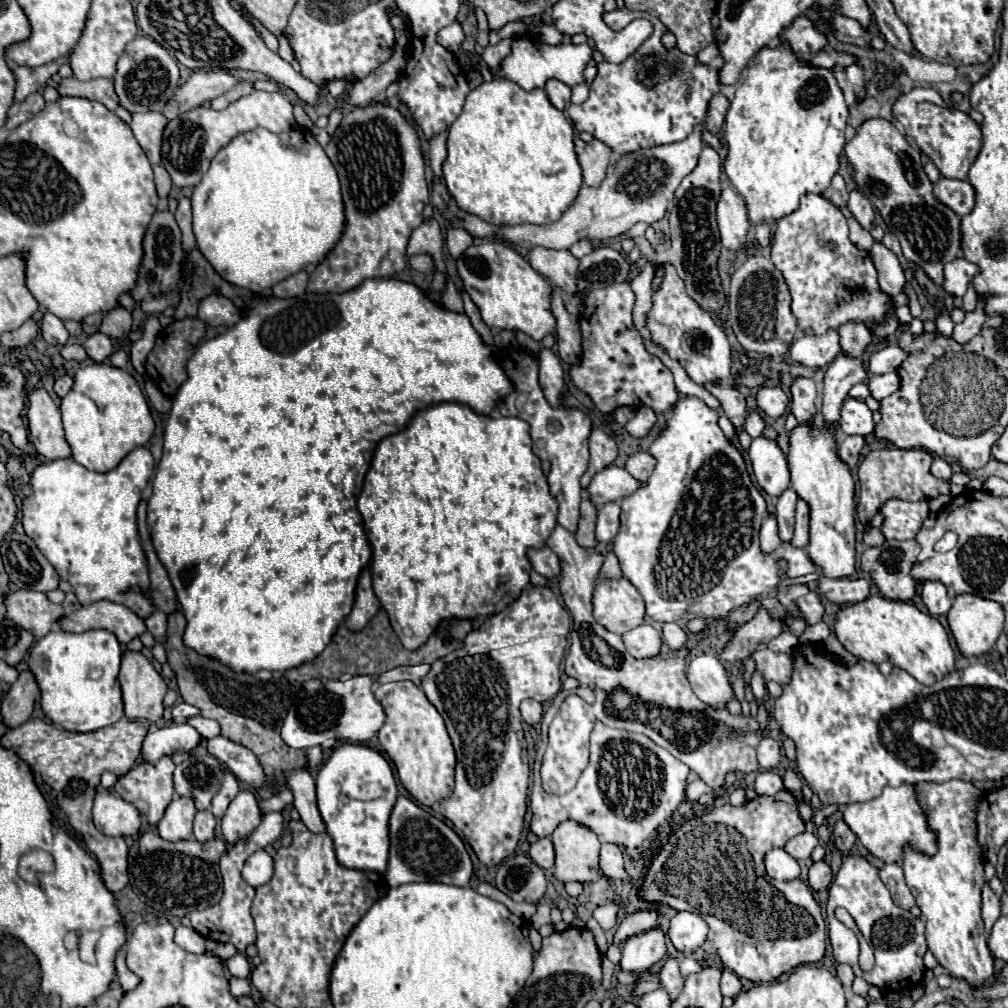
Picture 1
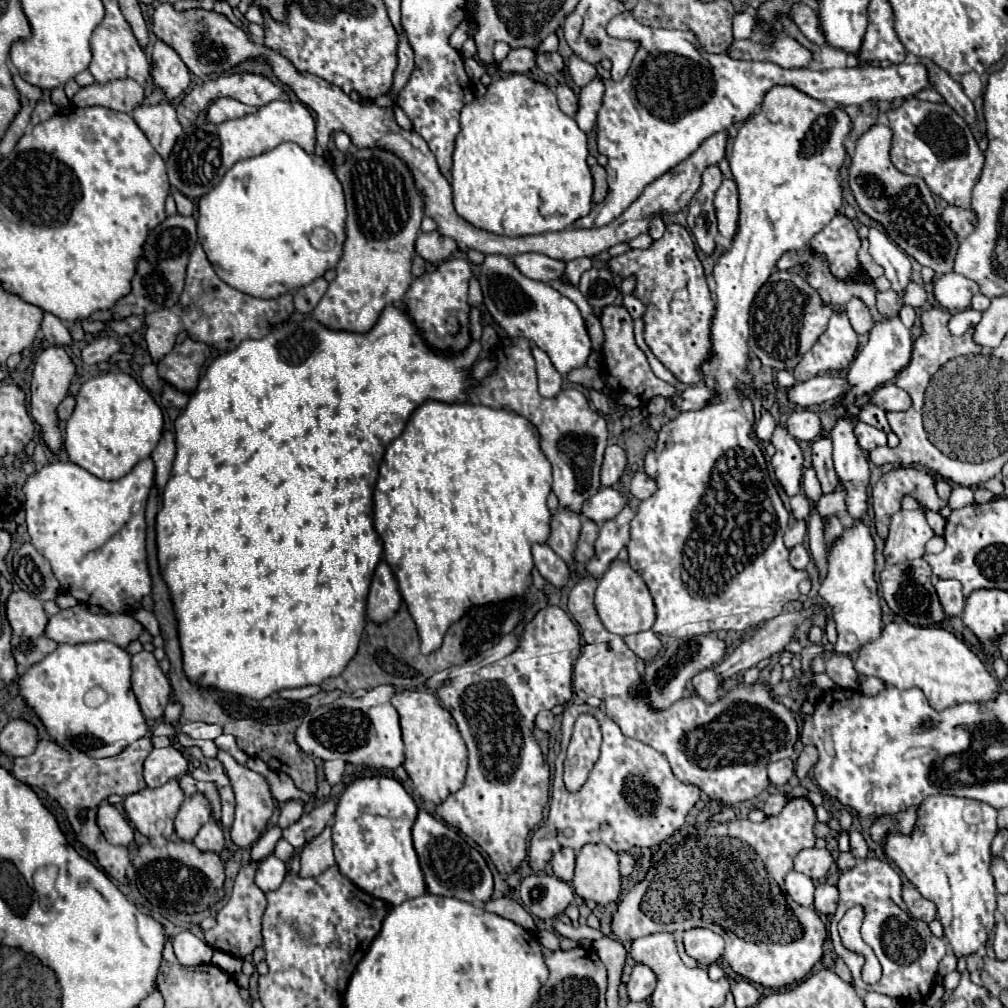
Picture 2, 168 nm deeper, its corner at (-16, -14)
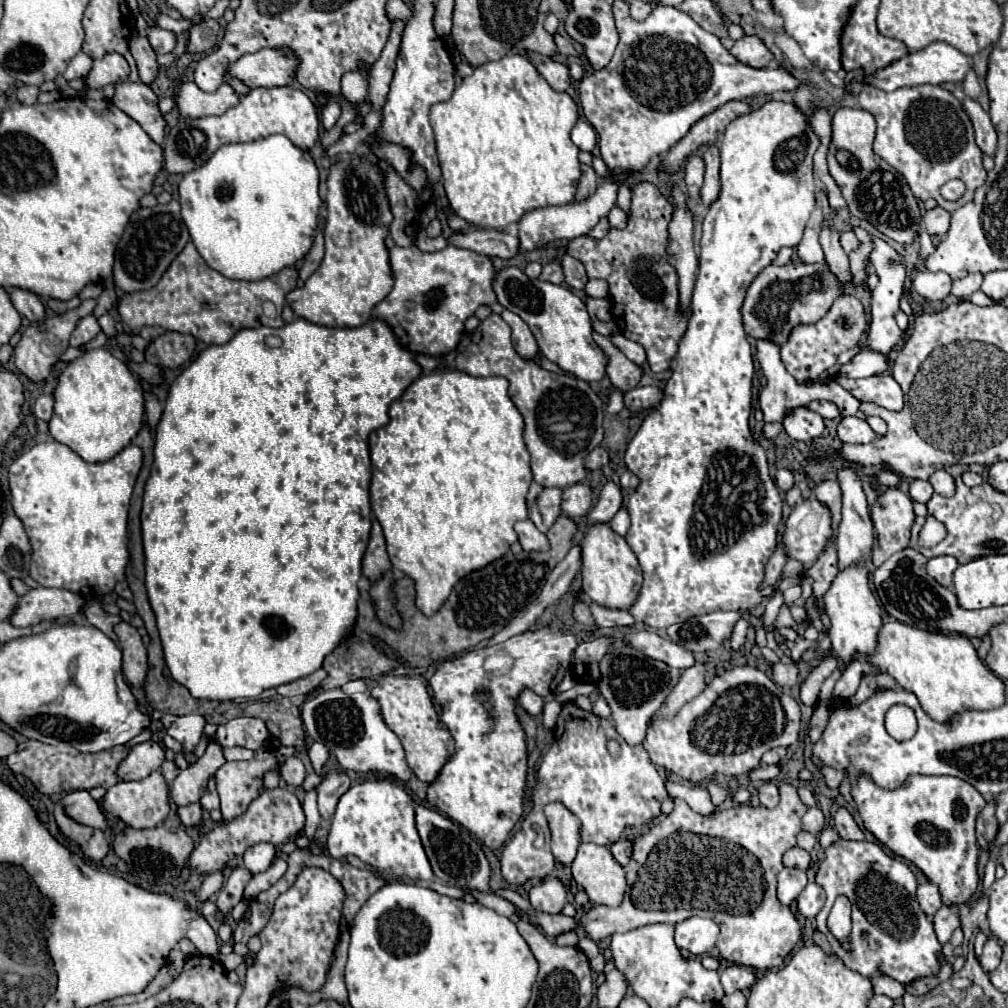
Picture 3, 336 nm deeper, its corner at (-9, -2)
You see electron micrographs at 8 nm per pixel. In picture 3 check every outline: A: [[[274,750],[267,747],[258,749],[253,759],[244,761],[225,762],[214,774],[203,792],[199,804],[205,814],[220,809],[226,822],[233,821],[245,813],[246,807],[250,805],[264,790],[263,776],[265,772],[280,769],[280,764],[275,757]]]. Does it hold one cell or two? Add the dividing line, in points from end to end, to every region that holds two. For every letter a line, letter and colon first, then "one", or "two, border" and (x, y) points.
A: two, border (213, 776), (217, 792), (220, 808)

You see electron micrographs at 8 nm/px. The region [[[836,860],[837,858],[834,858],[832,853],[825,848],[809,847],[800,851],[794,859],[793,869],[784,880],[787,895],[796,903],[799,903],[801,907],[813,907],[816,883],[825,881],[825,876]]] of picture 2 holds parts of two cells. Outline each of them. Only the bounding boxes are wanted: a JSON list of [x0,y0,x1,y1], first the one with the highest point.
[[793,847,837,883],[784,869,816,907]]

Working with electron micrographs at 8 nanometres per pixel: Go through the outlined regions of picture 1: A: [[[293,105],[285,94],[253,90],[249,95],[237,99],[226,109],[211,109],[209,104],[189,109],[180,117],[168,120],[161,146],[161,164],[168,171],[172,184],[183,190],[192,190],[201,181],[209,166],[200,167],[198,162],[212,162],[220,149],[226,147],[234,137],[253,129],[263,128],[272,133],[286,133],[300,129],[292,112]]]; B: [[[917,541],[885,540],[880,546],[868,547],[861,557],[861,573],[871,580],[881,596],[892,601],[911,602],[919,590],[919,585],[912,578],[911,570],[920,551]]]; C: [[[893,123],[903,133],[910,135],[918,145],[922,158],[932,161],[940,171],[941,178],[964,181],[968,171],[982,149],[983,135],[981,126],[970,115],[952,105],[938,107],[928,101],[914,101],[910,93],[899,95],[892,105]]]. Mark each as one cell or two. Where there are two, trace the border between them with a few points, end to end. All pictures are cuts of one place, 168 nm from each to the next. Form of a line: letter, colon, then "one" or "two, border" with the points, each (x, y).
A: one
B: one
C: one

